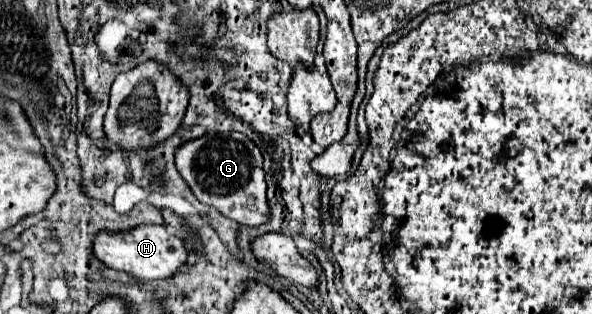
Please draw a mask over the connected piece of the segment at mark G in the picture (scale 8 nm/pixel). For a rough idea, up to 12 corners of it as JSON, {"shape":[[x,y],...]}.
{"shape":[[242,133],[184,143],[196,199],[246,227],[270,221],[262,151]]}

